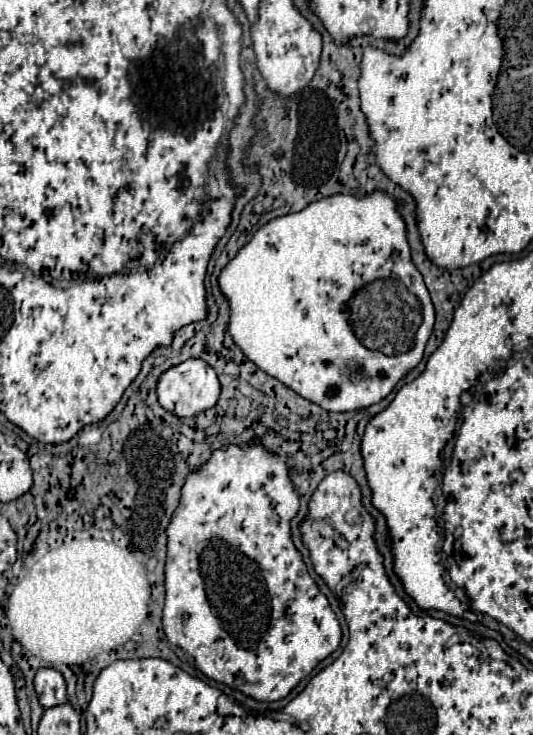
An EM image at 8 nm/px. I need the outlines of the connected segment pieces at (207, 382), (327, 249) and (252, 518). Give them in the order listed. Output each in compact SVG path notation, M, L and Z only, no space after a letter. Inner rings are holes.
M189 358L169 370L165 370L157 380L157 396L159 404L177 416L195 416L197 412L215 406L219 400L219 380L215 370L201 358Z
M373 190L361 198L353 194L327 196L299 212L269 220L219 274L219 288L231 310L227 332L233 342L251 362L263 368L263 372L275 376L327 412L353 412L381 402L395 384L421 362L425 344L433 332L435 308L423 276L411 260L407 226L397 208L399 202L383 190ZM393 276L411 288L407 296L415 296L415 300L407 298L407 306L397 306L399 328L395 328L393 336L393 348L397 350L385 354L383 350L369 350L359 344L355 332L351 332L351 324L347 324L347 300L351 300L367 280Z
M253 438L251 442L247 442L245 448L241 448L239 444L229 444L225 450L213 450L211 458L199 470L191 470L187 474L185 484L181 488L181 502L175 508L171 522L167 526L167 558L165 558L167 596L163 608L163 630L167 628L167 640L171 649L182 662L192 664L205 676L223 682L231 688L237 688L239 692L257 700L273 702L285 698L299 684L299 680L309 676L311 670L321 660L325 660L329 654L333 654L339 648L342 638L341 626L335 612L329 606L329 600L325 598L325 594L321 594L315 580L309 576L301 552L295 548L291 540L291 520L297 516L297 512L299 512L299 492L295 490L289 478L287 456L265 450L259 438Z

